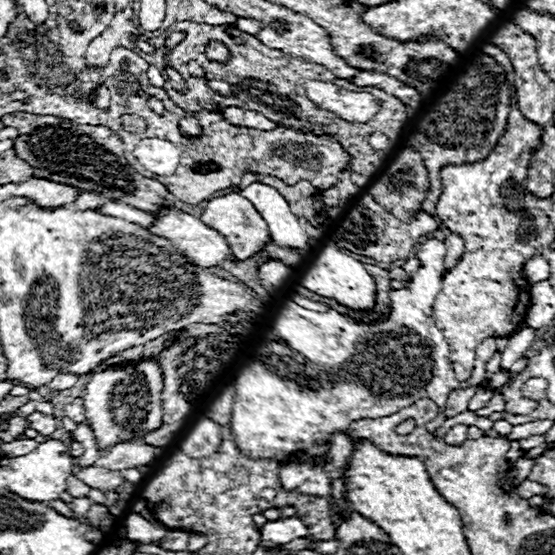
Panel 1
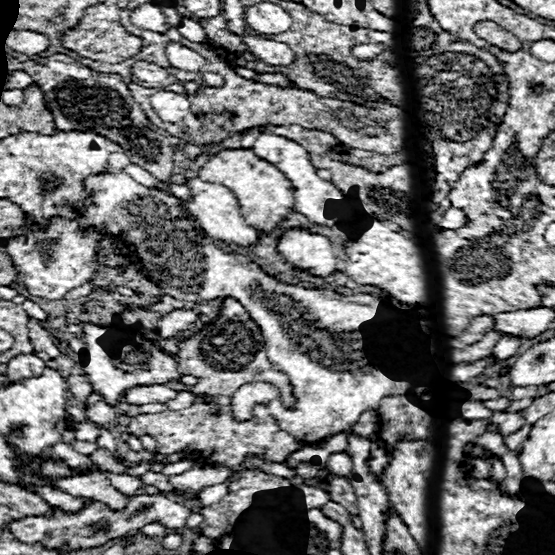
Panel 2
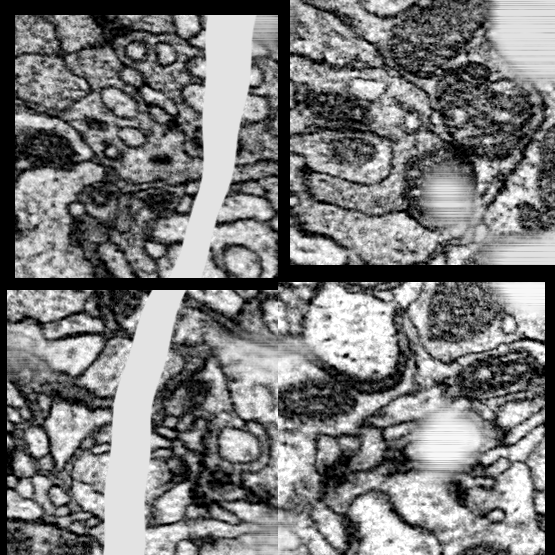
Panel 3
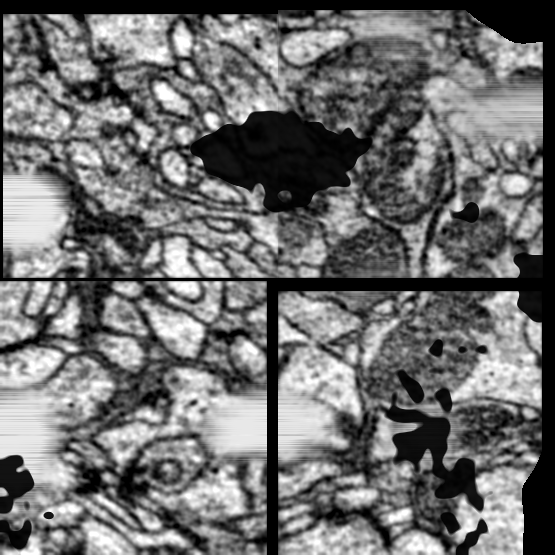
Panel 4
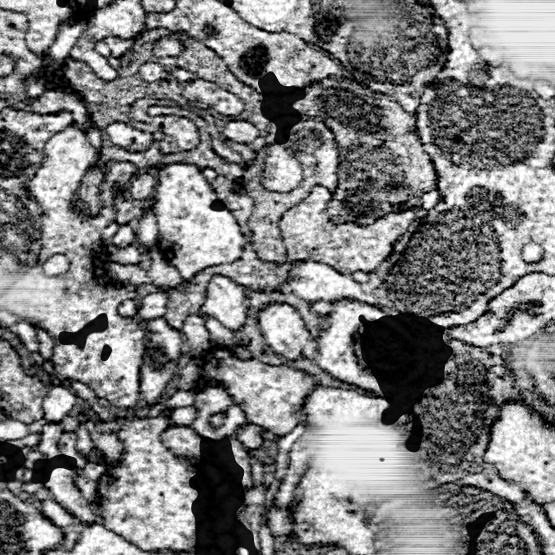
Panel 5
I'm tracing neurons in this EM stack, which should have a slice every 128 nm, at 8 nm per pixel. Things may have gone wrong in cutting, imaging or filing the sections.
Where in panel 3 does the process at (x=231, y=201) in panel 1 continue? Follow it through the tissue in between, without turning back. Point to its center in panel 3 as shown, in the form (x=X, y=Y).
(x=251, y=235)

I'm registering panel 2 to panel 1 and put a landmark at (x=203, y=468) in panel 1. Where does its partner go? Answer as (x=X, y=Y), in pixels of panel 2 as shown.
(x=241, y=433)

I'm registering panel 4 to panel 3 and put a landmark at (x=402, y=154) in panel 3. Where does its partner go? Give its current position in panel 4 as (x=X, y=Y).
(x=329, y=235)

